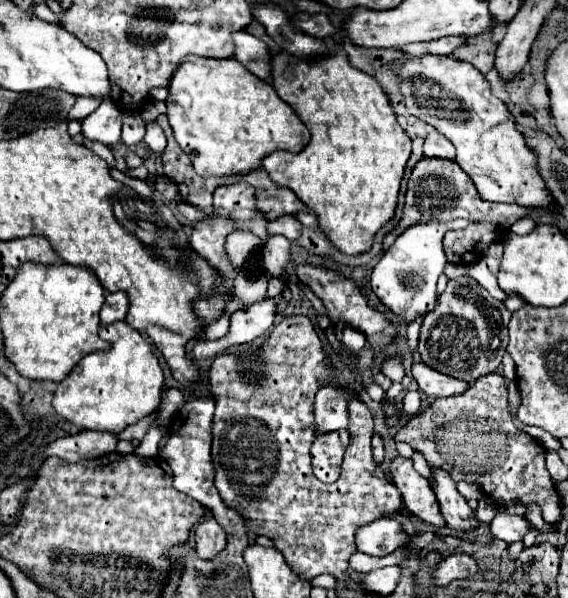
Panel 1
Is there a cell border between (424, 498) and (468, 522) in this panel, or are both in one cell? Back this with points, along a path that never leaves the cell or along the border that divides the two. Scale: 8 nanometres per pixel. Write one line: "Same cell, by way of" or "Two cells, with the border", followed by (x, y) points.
Two cells, with the border (431, 483), (431, 488), (433, 489), (435, 496), (437, 497), (437, 502), (439, 503), (439, 508), (441, 514), (443, 515), (446, 525)

